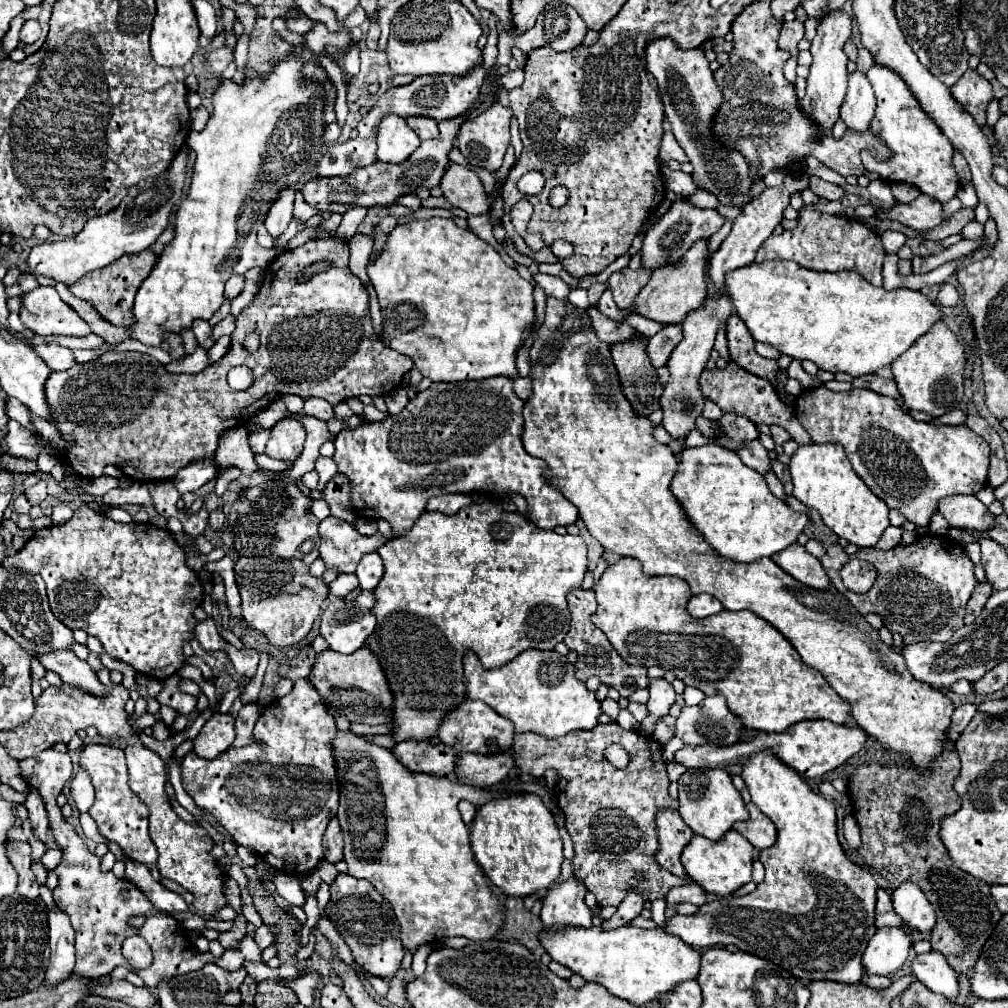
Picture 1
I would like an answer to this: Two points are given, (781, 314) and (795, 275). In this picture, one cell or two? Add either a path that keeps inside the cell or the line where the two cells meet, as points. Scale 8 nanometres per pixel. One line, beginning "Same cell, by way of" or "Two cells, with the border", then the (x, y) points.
Same cell, by way of (790, 301)

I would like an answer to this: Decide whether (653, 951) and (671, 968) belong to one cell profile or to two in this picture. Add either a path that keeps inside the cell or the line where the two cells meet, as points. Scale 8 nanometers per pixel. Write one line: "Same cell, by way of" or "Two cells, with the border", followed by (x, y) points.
Same cell, by way of (657, 966)

